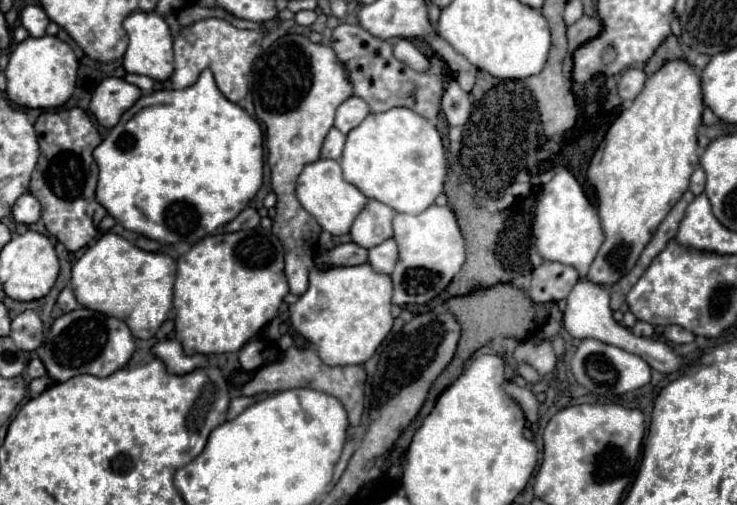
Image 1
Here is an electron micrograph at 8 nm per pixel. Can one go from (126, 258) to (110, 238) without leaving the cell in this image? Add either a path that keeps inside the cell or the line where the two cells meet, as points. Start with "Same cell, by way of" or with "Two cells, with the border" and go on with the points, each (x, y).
Same cell, by way of (114, 257)

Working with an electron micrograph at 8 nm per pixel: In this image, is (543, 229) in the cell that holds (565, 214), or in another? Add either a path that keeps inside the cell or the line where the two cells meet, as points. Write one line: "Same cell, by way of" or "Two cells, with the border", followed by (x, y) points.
Same cell, by way of (552, 223)

